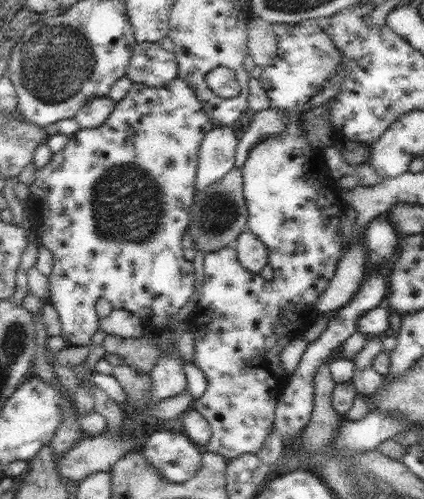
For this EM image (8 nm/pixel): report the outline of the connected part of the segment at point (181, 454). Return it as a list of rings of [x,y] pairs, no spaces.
[[[168,430],[154,432],[143,449],[148,463],[168,482],[184,483],[202,466],[201,453],[186,434]]]

